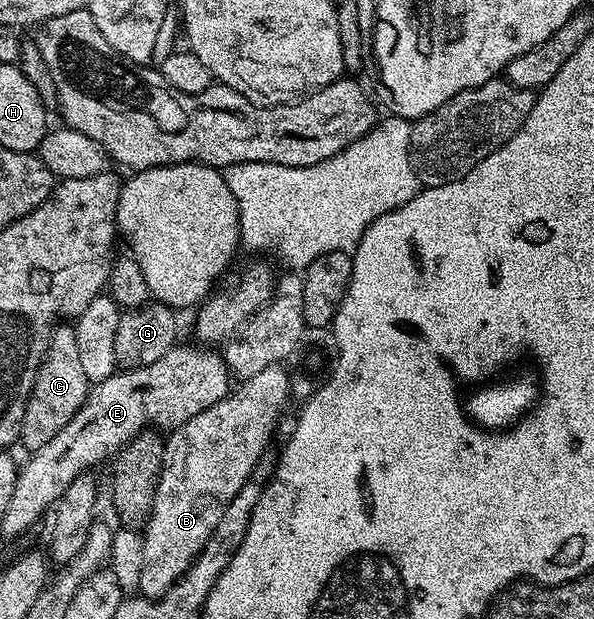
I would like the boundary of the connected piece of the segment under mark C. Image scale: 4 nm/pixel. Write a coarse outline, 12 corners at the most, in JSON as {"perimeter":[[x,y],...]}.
{"perimeter":[[70,323],[51,332],[21,418],[32,453],[81,410],[89,391]]}

